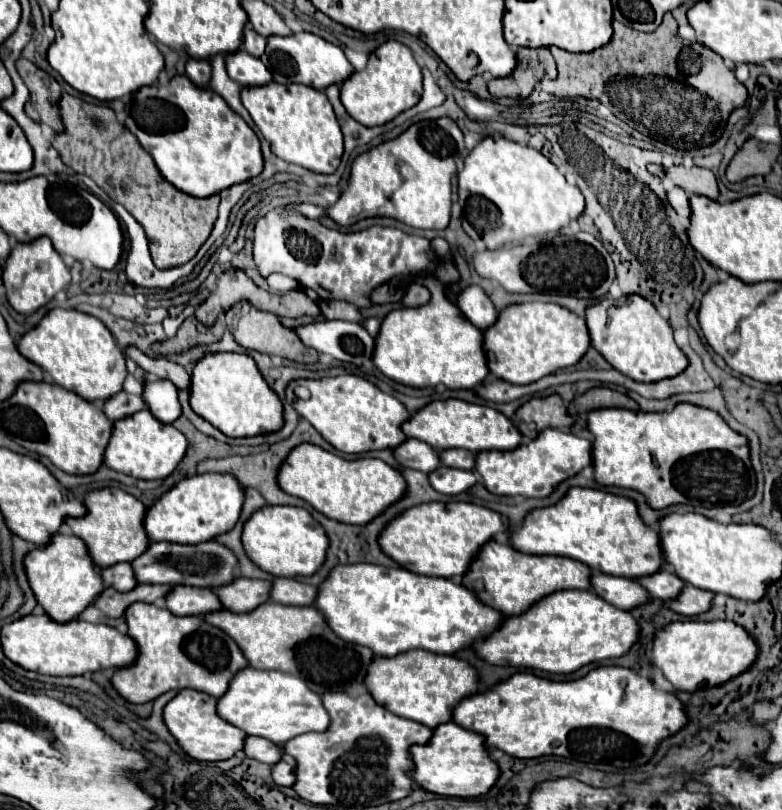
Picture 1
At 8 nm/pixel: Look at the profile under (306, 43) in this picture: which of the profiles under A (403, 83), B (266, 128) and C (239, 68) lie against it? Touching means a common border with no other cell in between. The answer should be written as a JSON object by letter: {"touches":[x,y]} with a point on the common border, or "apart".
{"A":{"touches":[347,77]},"B":{"touches":[298,83]},"C":{"touches":[267,68]}}

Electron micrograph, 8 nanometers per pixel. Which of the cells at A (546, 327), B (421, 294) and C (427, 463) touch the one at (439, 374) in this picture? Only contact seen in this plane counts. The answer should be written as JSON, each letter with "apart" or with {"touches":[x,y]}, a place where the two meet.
{"A":{"touches":[482,345]},"B":{"touches":[429,294]},"C":"apart"}

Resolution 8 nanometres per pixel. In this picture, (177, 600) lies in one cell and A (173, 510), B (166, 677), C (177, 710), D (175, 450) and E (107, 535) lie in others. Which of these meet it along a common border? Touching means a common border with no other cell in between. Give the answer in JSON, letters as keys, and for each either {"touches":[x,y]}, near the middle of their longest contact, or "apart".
{"A":"apart","B":{"touches":[182,615]},"C":"apart","D":"apart","E":"apart"}

